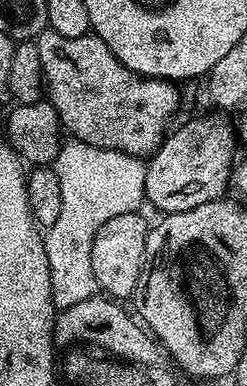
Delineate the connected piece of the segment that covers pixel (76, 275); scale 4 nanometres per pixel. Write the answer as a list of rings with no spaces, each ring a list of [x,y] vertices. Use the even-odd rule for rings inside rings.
[[[69,138],[62,143],[59,154],[54,158],[51,166],[59,178],[63,207],[55,226],[44,229],[43,232],[47,250],[47,266],[51,270],[54,309],[70,308],[75,306],[75,302],[83,302],[87,298],[98,295],[95,270],[91,270],[91,245],[95,243],[95,234],[99,234],[99,226],[105,225],[108,220],[115,218],[118,214],[136,212],[142,207],[140,204],[146,203],[145,165],[146,161],[142,157],[91,146],[82,140]]]

